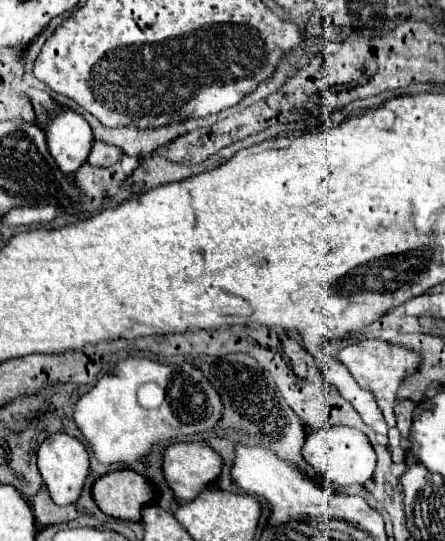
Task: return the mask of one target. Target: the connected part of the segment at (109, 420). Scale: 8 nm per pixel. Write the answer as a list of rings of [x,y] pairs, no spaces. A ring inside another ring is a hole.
[[[126,356],[114,362],[114,370],[118,370],[118,376],[104,374],[98,378],[94,388],[86,392],[74,408],[74,422],[102,464],[132,466],[144,460],[154,444],[212,430],[222,418],[224,408],[220,408],[218,392],[190,362],[160,364],[146,356]],[[146,382],[156,382],[166,392],[174,392],[174,416],[170,396],[162,402],[160,408],[154,410],[146,410],[138,404],[136,392]]]

